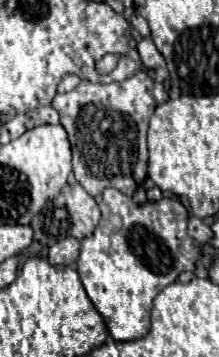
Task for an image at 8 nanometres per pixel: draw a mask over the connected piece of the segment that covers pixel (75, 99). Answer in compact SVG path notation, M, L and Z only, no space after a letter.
M145 70L123 82L93 84L81 82L67 94L53 98L53 108L61 116L61 126L69 134L73 150L73 172L77 182L91 194L99 196L105 188L113 186L127 196L147 178L147 128L149 116L157 102L153 98L153 80Z

